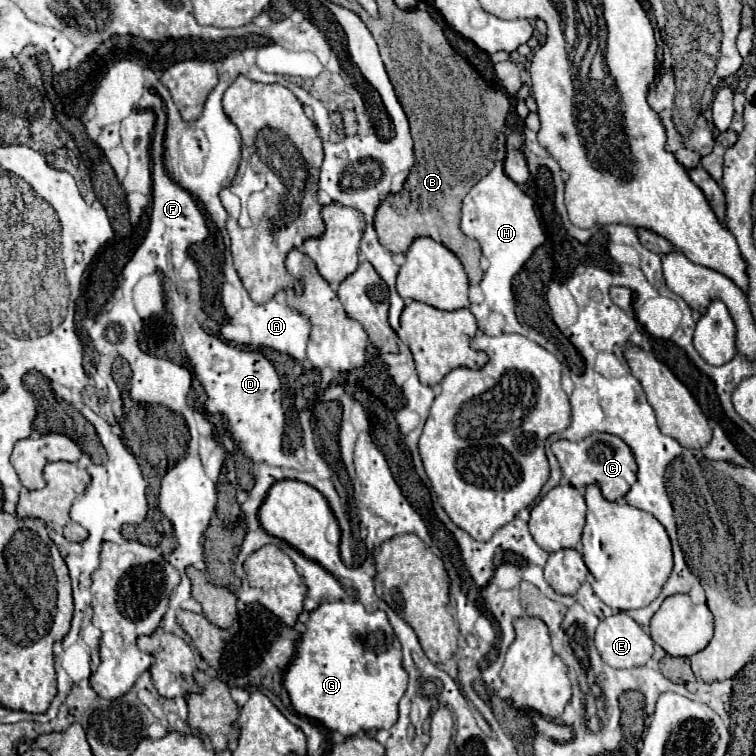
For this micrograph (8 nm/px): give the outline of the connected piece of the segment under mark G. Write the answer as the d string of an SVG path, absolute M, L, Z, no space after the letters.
M322 601L310 613L306 631L302 633L296 655L284 671L282 683L290 695L292 707L324 725L328 731L338 731L344 737L370 729L388 729L398 719L398 701L406 693L408 673L402 667L402 647L392 631L384 611L368 613L358 601Z

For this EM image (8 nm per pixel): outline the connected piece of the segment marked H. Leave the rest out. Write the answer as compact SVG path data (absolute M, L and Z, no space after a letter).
M500 155L496 159L494 169L480 179L470 193L464 197L462 205L462 231L470 239L476 239L482 247L482 255L488 259L488 269L484 273L484 279L480 281L480 287L486 295L484 305L488 313L500 313L504 317L504 333L517 333L527 336L530 328L526 324L516 321L516 303L514 303L514 291L512 291L512 279L516 271L528 261L528 257L534 253L538 245L544 243L544 231L540 227L540 221L534 211L534 202L522 189L506 177L502 169L504 157Z

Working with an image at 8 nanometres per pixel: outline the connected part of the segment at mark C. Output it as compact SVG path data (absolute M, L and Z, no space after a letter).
M592 433L582 441L554 441L552 443L552 453L556 455L564 477L570 481L574 487L588 487L596 483L604 497L608 501L618 501L622 499L630 487L636 483L636 459L632 449L616 435L610 433Z

